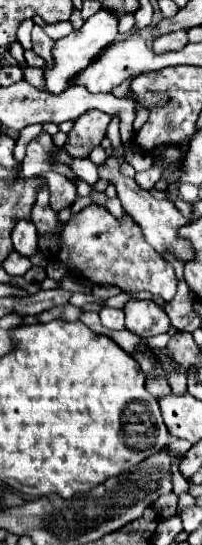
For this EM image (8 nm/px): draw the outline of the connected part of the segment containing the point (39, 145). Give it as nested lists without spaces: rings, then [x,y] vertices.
[[[40,132],[26,148],[26,156],[22,160],[22,172],[30,178],[30,176],[40,176],[44,172],[58,172],[60,176],[64,176],[66,180],[70,180],[72,184],[78,184],[78,176],[72,172],[72,168],[60,160],[54,158],[54,152],[58,148],[52,142],[52,136],[48,132]]]

